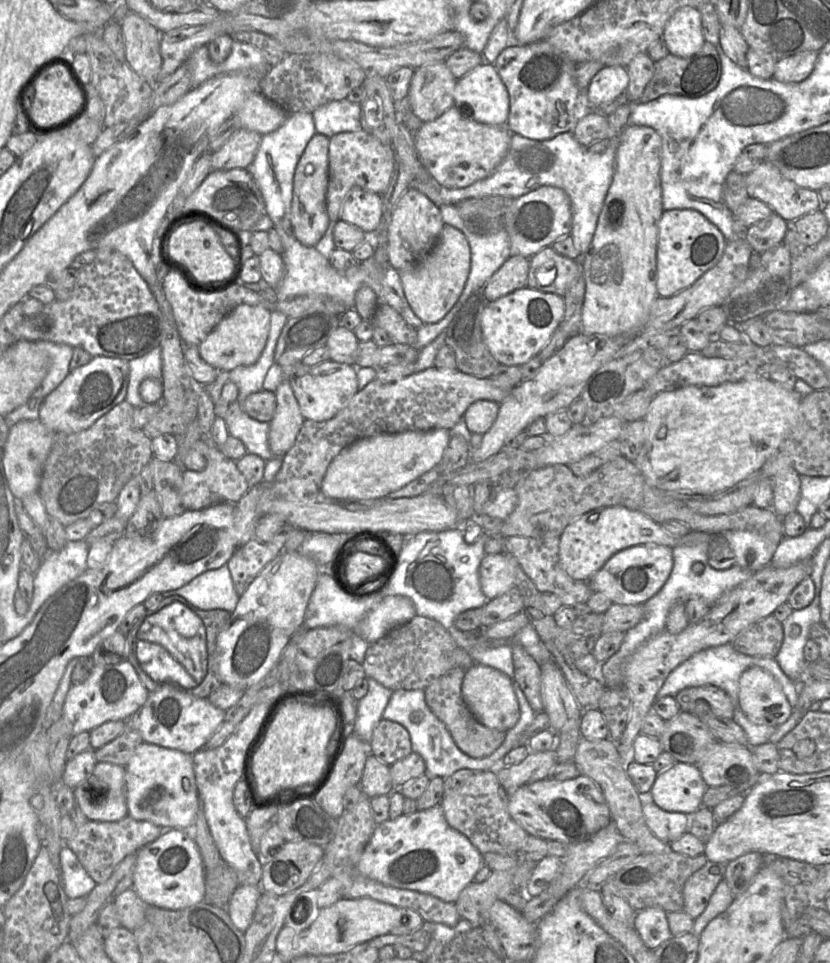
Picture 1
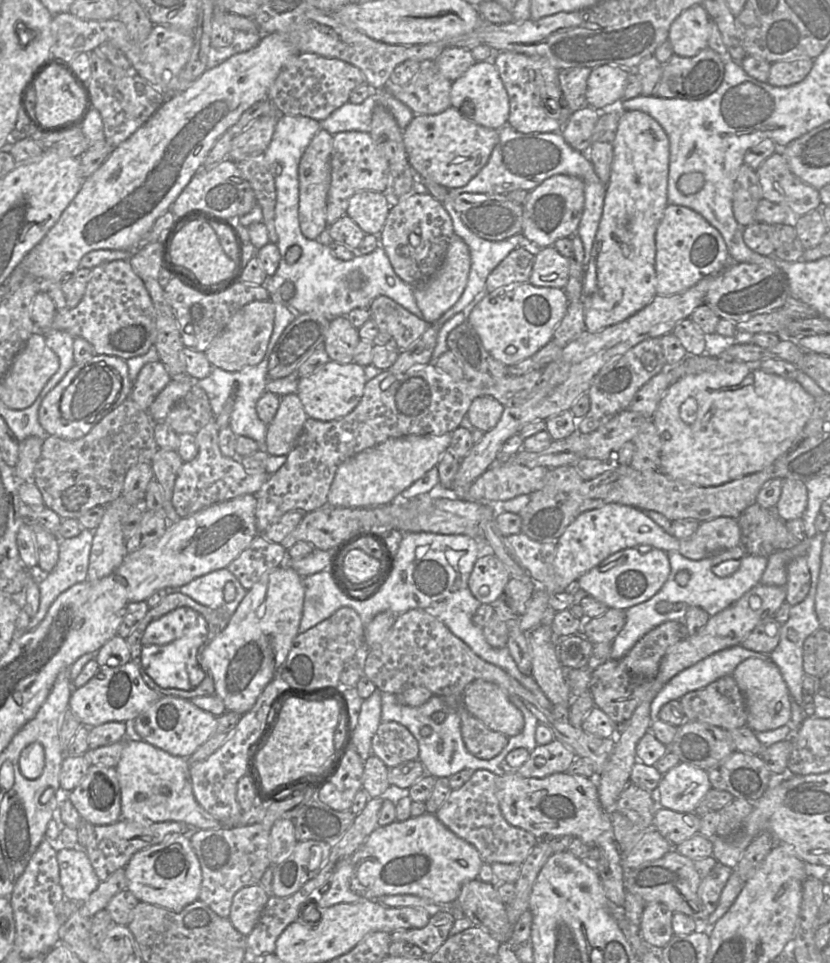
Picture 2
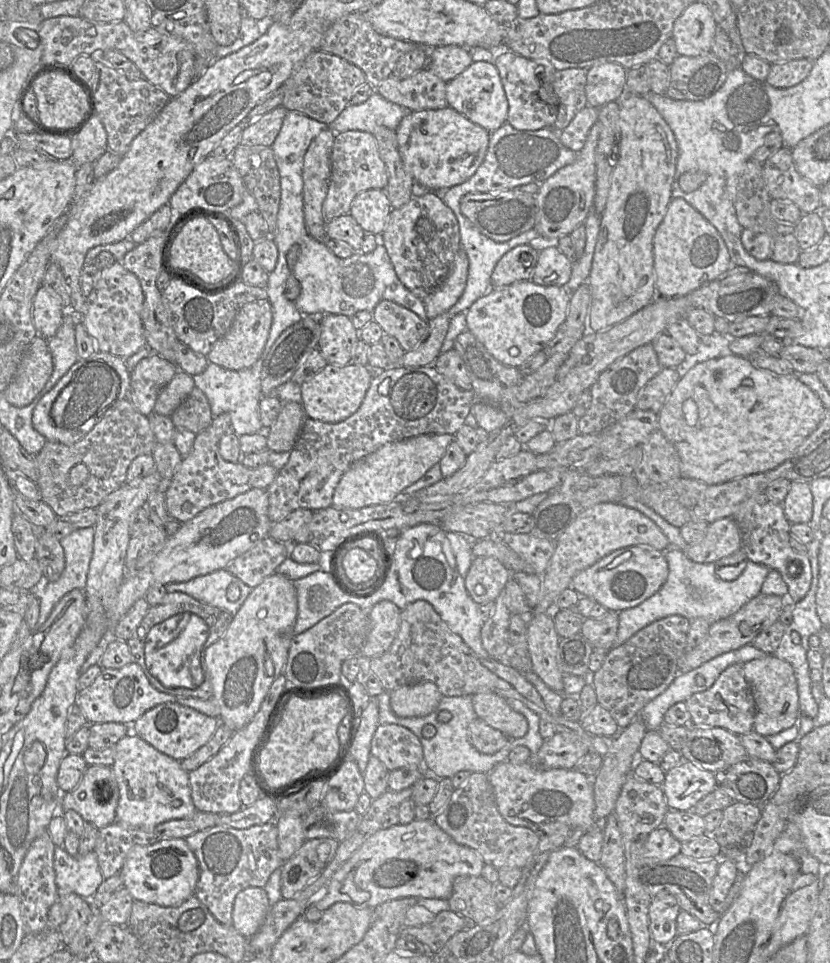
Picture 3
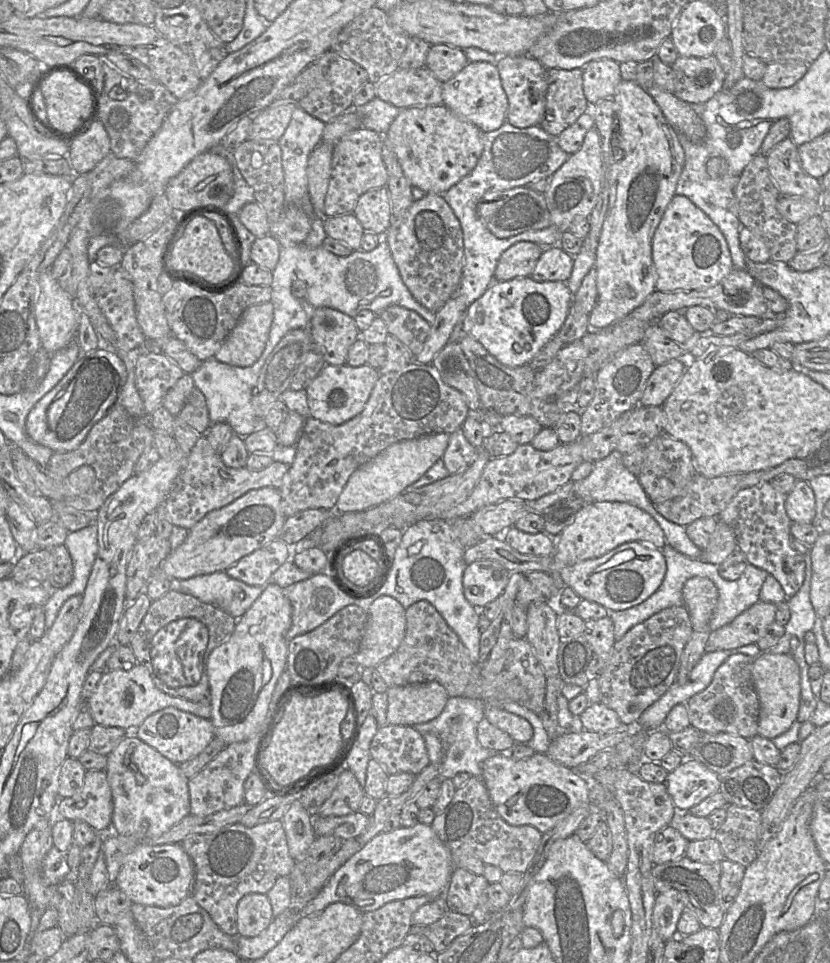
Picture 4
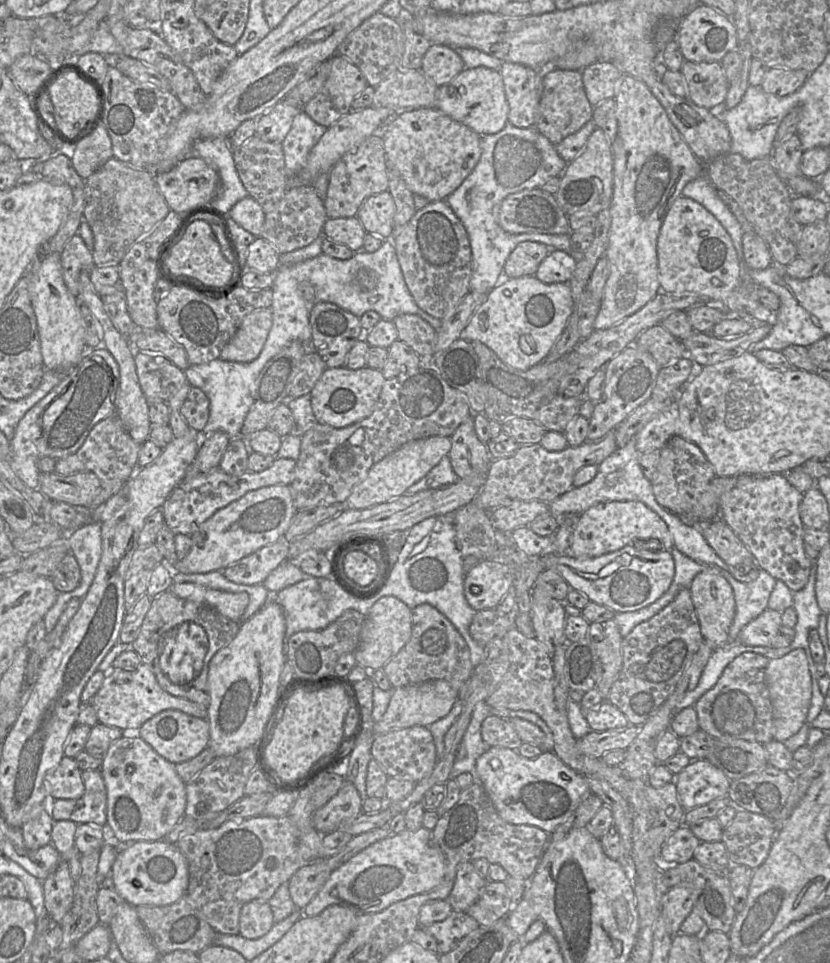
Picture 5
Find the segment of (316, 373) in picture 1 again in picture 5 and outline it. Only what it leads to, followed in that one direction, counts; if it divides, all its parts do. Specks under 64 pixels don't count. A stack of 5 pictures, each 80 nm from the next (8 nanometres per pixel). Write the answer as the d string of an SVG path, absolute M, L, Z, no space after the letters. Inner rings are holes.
M345 366L326 368L310 392L317 422L342 428L367 418L375 409L385 380L381 370L368 366L356 370Z

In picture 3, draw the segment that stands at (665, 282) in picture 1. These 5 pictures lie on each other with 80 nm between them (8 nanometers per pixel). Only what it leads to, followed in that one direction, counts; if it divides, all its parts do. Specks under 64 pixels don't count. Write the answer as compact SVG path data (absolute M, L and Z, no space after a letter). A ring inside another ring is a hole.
M672 198L653 238L656 296L681 297L706 285L731 266L730 255L717 229L683 198Z

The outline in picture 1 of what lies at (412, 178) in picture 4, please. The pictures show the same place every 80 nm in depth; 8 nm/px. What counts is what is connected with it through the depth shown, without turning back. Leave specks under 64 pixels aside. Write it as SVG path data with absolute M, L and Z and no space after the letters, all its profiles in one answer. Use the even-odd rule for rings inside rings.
M452 106L437 119L423 122L414 134L414 143L420 162L440 185L465 188L488 177L498 167L509 149L511 135L506 125L479 123Z

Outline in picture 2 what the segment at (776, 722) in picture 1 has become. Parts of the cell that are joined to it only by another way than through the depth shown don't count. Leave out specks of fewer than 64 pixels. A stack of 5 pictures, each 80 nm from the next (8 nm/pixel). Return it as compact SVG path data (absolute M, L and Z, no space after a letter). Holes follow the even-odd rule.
M747 659L737 666L732 676L744 696L747 726L752 731L774 730L789 723L792 699L780 670L771 660Z

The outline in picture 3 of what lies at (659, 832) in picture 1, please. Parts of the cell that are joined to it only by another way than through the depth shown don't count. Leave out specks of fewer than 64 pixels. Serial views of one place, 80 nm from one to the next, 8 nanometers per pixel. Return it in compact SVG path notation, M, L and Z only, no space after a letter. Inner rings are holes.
M669 810L663 826L681 843L706 834L704 818L692 811Z

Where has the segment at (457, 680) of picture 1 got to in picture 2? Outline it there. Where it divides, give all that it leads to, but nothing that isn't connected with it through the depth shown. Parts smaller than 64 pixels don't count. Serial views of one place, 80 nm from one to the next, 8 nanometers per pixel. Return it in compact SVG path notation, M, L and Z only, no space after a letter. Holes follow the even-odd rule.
M465 707L461 708L460 720L463 742L473 756L489 760L498 755L506 746L509 737L487 728Z

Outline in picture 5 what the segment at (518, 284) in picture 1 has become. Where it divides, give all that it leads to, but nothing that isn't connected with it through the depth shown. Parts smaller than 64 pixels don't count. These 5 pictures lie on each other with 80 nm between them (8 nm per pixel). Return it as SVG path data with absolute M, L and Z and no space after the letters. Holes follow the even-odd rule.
M533 241L519 243L504 264L504 273L509 278L535 275L540 263L549 254L550 247Z

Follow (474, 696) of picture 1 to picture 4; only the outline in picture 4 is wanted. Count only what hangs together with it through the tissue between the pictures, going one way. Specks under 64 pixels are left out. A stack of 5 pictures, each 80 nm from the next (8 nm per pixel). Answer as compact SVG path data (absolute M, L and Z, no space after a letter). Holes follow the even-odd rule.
M486 703L485 718L506 732L516 743L524 744L533 737L533 727L526 719L505 711L497 704Z

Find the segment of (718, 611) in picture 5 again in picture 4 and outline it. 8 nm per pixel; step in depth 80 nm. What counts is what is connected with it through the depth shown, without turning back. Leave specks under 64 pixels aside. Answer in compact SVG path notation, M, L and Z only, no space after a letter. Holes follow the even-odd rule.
M693 577L685 583L683 597L694 631L710 631L710 619L719 598L716 585L706 577Z

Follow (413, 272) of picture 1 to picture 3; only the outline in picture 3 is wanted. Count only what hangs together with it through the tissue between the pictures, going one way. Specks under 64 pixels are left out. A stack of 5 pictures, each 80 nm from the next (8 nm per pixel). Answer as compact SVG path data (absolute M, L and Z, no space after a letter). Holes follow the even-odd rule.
M461 248L444 282L435 292L423 299L429 320L446 313L459 300L466 286L468 266L467 254Z

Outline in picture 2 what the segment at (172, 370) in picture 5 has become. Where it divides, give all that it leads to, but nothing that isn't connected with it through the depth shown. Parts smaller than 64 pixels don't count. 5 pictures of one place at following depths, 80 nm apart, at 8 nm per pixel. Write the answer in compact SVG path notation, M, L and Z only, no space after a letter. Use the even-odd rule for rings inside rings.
M158 360L145 364L133 383L130 398L144 411L148 411L158 394L171 381L163 363Z

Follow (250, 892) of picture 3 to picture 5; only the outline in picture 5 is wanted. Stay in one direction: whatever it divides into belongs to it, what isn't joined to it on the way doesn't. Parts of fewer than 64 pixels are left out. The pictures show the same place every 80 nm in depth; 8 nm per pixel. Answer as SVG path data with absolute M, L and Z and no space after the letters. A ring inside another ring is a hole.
M250 901L240 910L239 935L246 939L258 939L267 934L274 923L273 914L267 902Z

